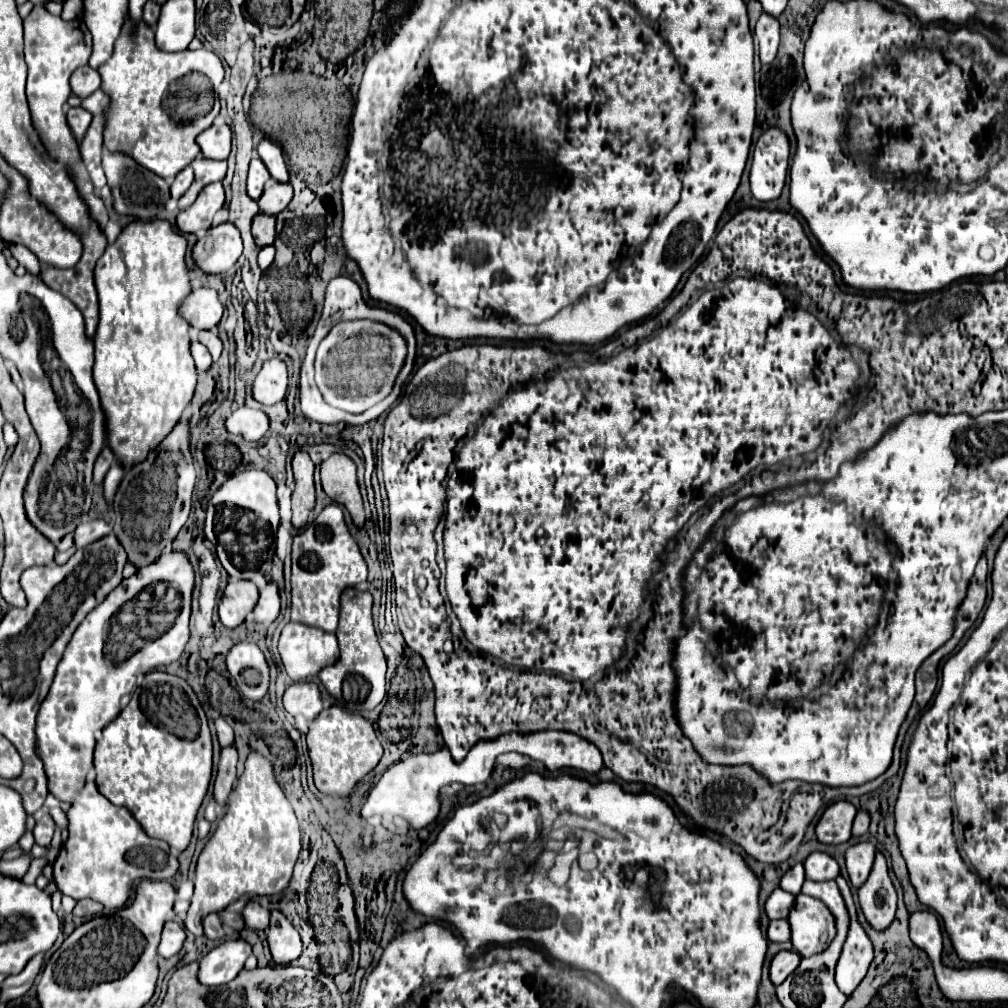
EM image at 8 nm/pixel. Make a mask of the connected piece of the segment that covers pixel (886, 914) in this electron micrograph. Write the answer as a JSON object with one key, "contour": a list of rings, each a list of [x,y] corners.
{"contour":[[[876,852],[872,876],[868,876],[866,884],[858,890],[858,900],[868,924],[874,930],[884,932],[892,924],[896,912],[896,890],[888,876],[888,866],[882,852]]]}

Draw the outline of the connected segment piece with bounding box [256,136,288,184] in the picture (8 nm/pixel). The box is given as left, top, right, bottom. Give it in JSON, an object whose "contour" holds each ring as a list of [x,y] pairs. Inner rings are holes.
{"contour":[[[262,136],[258,142],[256,142],[256,152],[260,156],[260,160],[266,164],[270,176],[276,180],[276,182],[282,182],[286,184],[288,182],[288,168],[286,168],[286,160],[284,160],[284,154],[280,152],[278,144],[266,136]]]}

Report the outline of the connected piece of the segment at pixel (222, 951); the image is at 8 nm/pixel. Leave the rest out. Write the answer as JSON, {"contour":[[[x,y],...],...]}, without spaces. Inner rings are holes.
{"contour":[[[226,940],[200,960],[198,980],[206,986],[228,984],[244,968],[250,954],[252,946],[246,940]]]}

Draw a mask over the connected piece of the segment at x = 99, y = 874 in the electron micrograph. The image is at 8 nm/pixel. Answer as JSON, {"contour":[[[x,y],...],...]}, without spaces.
{"contour":[[[92,778],[86,782],[84,792],[80,792],[76,804],[72,804],[68,810],[68,830],[70,830],[70,834],[68,834],[68,840],[64,842],[64,850],[58,852],[58,858],[54,860],[52,868],[54,868],[54,880],[56,880],[58,890],[66,896],[72,896],[74,900],[92,898],[92,900],[104,904],[106,910],[120,910],[120,908],[124,908],[124,904],[130,896],[130,888],[134,886],[134,882],[138,878],[168,880],[178,870],[178,860],[172,854],[170,846],[166,842],[150,838],[126,808],[114,806],[112,802],[108,802],[98,792]]]}

